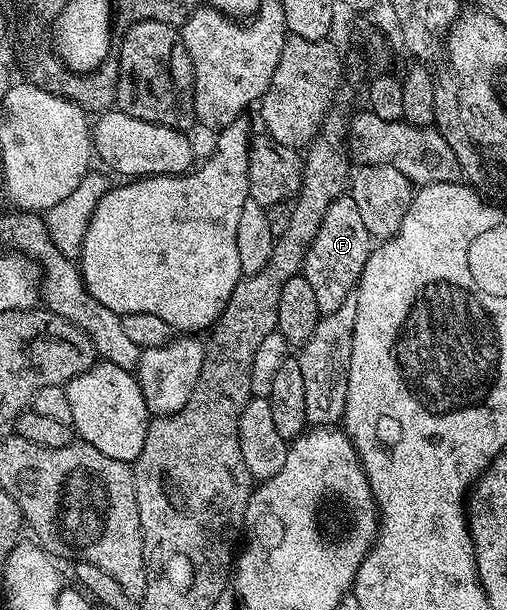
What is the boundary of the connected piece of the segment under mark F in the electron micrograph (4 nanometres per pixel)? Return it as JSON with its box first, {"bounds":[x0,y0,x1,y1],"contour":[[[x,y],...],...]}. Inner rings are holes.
{"bounds":[303,194,371,314],"contour":[[[348,194],[337,197],[331,206],[327,206],[327,214],[323,214],[323,222],[319,222],[319,230],[303,261],[303,275],[315,293],[315,303],[322,314],[350,303],[357,285],[361,283],[370,251],[371,237],[367,226],[363,226],[359,206],[355,206],[353,197]]]}

